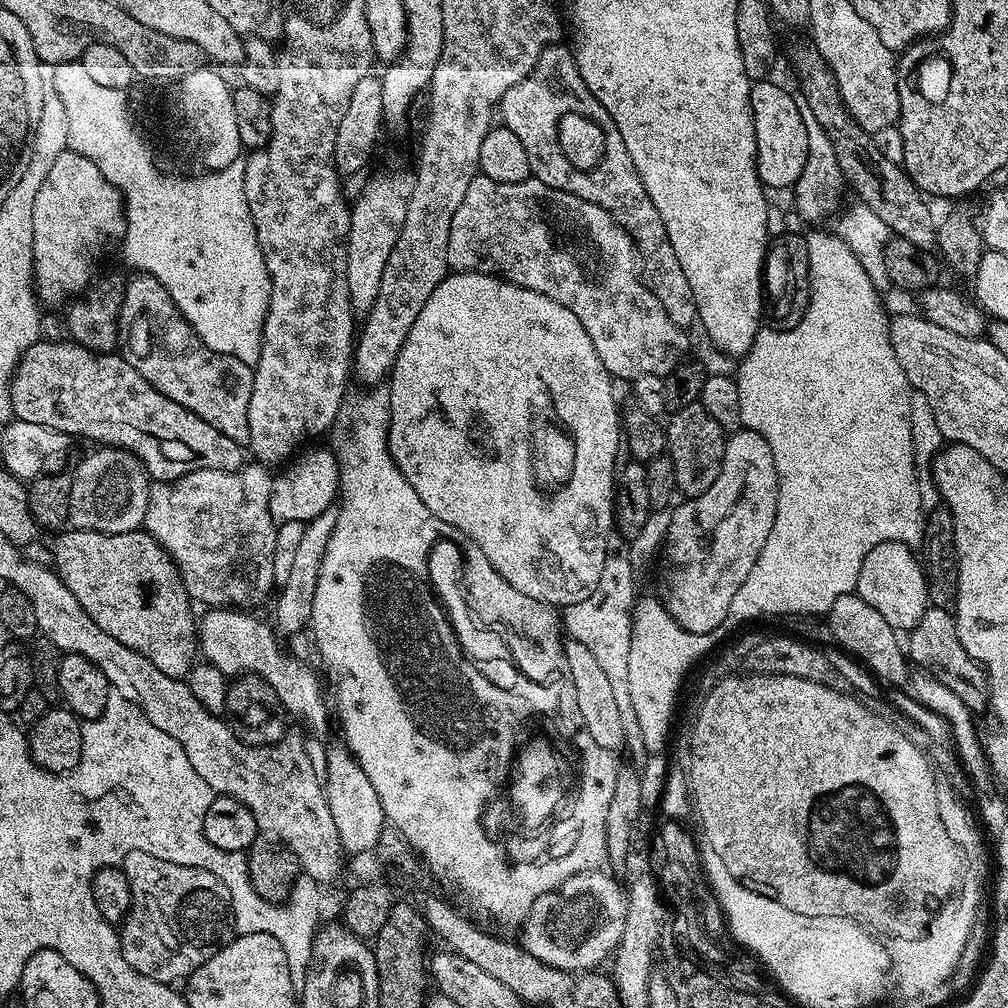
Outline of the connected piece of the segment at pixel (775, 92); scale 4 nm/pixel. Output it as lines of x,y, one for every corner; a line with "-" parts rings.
769,78
766,80
758,80
752,84
750,90
750,110
754,114
754,142
756,143
756,165
758,166
758,178
765,189
772,190
772,188
788,188
791,189
798,182
798,178
802,174
802,170
806,167
806,154
808,153
808,133
810,131
809,121
806,119
805,109
802,107
801,101
796,100
783,88
780,84
775,84
775,79

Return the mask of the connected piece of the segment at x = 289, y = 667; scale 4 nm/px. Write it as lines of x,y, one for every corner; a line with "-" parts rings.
209,607
207,611
205,612
208,612
208,613
206,613
204,617
201,615
198,620
198,652
199,652
199,655
203,657
205,661
207,661
207,663
213,664
214,667
217,668
218,670
222,670
222,674
229,678
235,678
237,676
242,676
245,674
251,674
254,676
262,677
262,679
264,679
266,683
272,687
272,689
274,690
274,694
278,694
278,698
280,699
280,705
284,708
285,713
287,713
289,717
297,716
297,718
300,719
301,722
304,723
305,726
308,727
309,730
312,732
324,732
327,730
328,706
330,710
330,704
329,704
329,701
328,701
328,704
326,701
324,701
324,692
322,689
320,689
319,678
316,677
315,674
312,673
311,670
308,669
306,665
299,664
299,662
296,661
294,657
287,656
287,654
284,653
282,649
280,649
280,644
278,641
276,641
277,633
274,631
273,625
269,623
269,621
268,621
268,624
269,624
268,625
266,621
259,620
259,618
256,617
256,614
253,614
251,611
237,610
235,608

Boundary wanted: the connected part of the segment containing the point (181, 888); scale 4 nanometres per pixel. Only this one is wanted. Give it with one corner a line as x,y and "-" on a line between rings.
134,850
126,854
123,865
126,878
130,882
132,905
124,923
119,925
118,935
122,958
146,978
160,984
175,985
176,980
187,981
189,974
198,970
202,962
214,958
222,946
233,939
232,899
230,890
212,872
194,866
178,866
174,862
162,862
149,852

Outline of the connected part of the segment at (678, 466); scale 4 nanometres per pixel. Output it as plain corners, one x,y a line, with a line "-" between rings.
699,402
683,408
680,416
673,420
672,431
666,434
666,454
674,466
676,487
681,497
700,496
710,490
710,486
714,486
714,478
718,478
722,466
725,439
726,434
718,422
706,414

